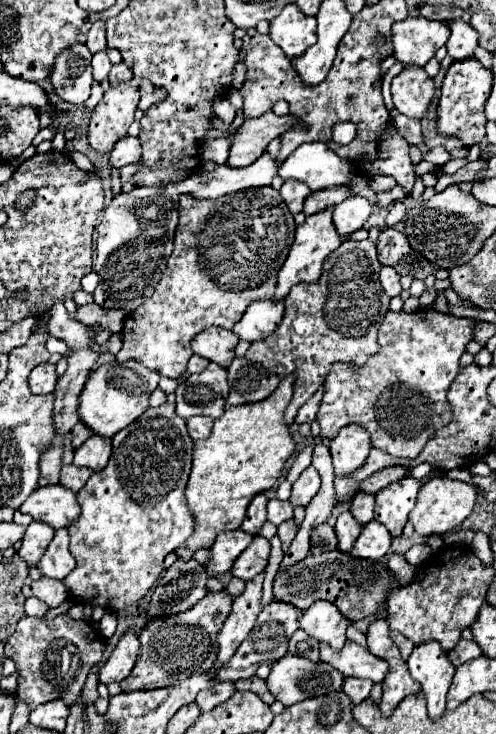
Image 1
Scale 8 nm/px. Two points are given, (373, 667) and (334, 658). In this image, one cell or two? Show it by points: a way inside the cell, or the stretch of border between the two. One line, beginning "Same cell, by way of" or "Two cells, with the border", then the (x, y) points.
Same cell, by way of (355, 659)

